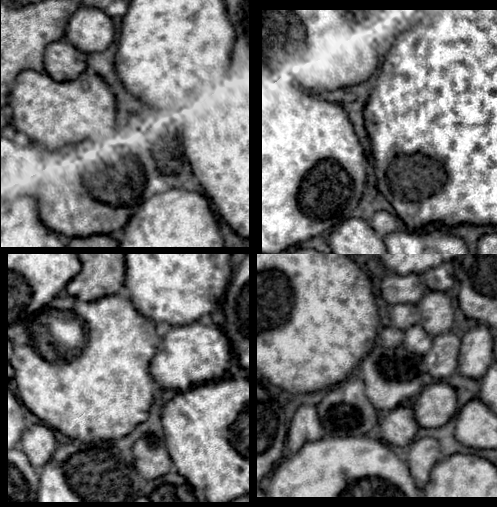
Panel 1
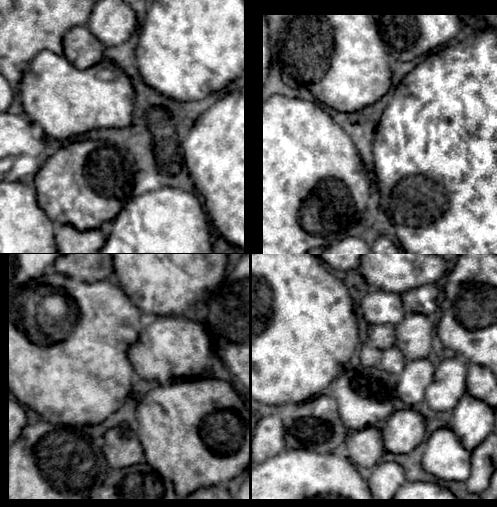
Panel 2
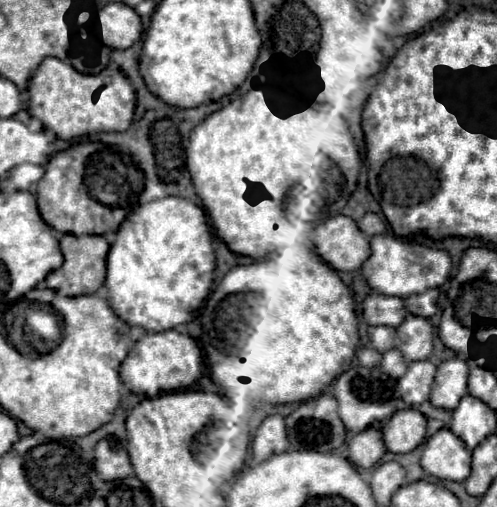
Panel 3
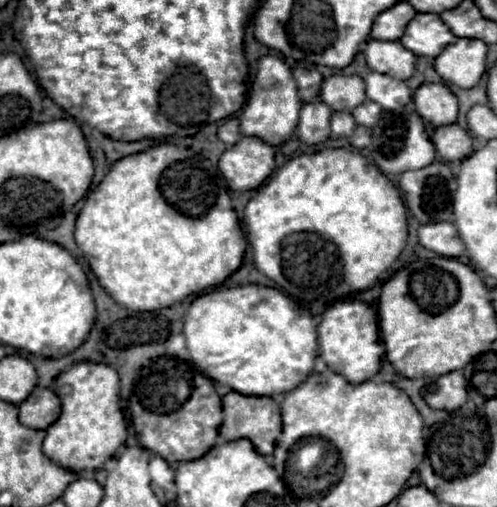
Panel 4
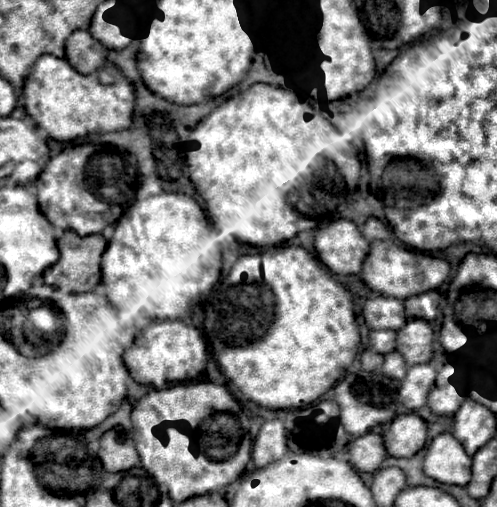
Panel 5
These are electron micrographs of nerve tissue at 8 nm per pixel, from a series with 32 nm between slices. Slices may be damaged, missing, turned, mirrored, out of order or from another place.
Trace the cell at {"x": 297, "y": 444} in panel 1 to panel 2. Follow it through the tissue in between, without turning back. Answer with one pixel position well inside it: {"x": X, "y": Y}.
{"x": 269, "y": 434}

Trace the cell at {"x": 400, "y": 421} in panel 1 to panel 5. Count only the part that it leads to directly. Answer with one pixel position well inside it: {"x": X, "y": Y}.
{"x": 366, "y": 453}

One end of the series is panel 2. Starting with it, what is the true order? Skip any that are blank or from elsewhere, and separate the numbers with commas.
2, 5, 4, 3, 1

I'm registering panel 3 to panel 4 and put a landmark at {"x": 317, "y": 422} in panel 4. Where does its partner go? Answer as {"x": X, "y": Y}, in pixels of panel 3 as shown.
{"x": 78, "y": 332}

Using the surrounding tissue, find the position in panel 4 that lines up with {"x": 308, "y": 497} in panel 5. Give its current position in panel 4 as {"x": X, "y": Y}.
{"x": 496, "y": 202}

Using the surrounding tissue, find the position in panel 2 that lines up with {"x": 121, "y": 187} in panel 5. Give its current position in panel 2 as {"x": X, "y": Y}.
{"x": 120, "y": 183}

